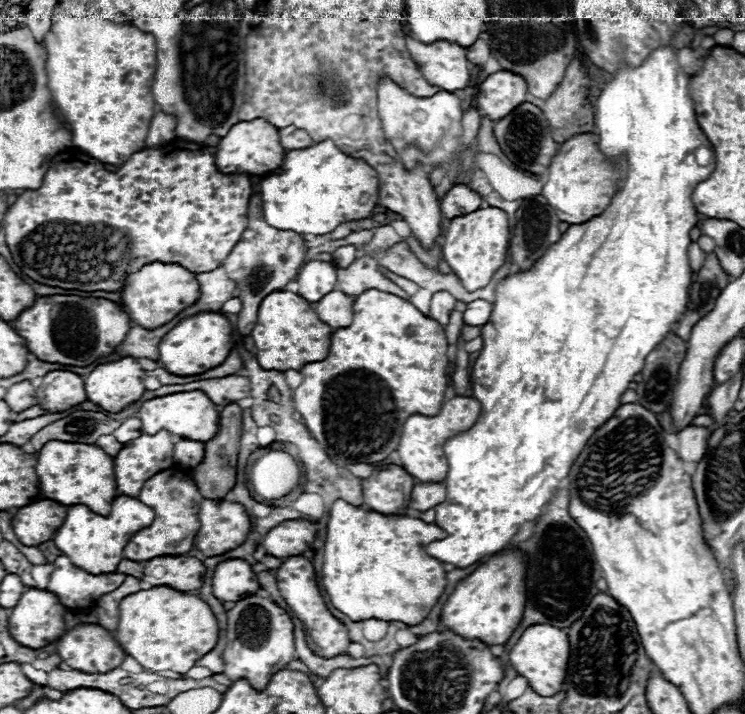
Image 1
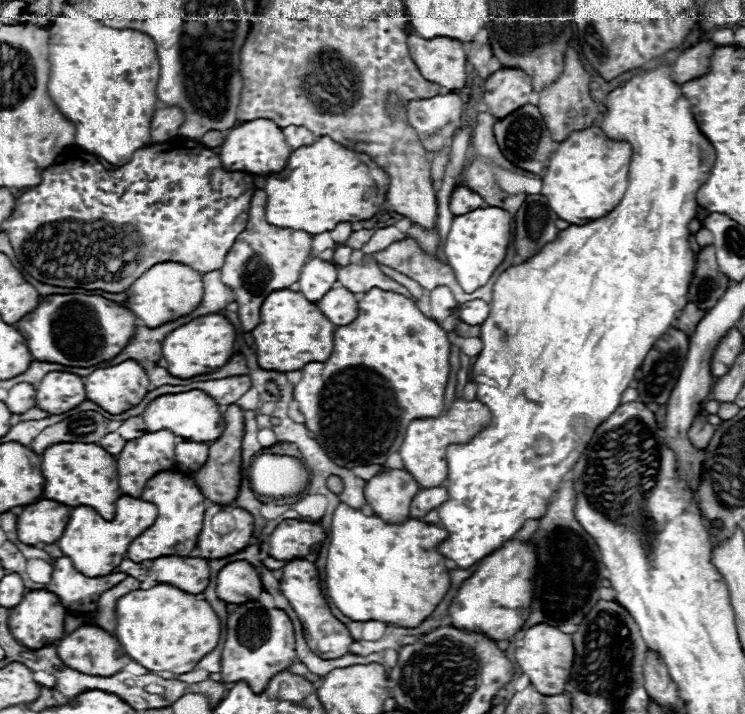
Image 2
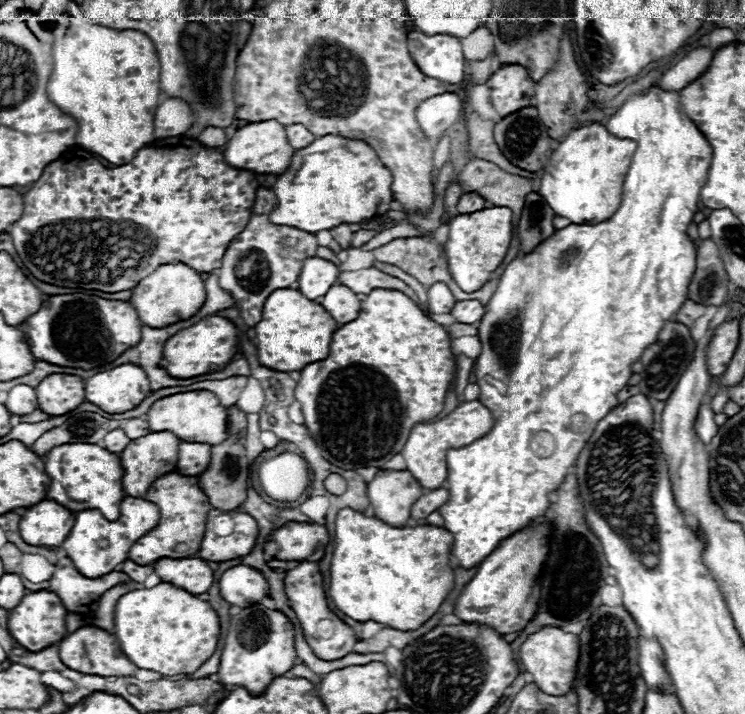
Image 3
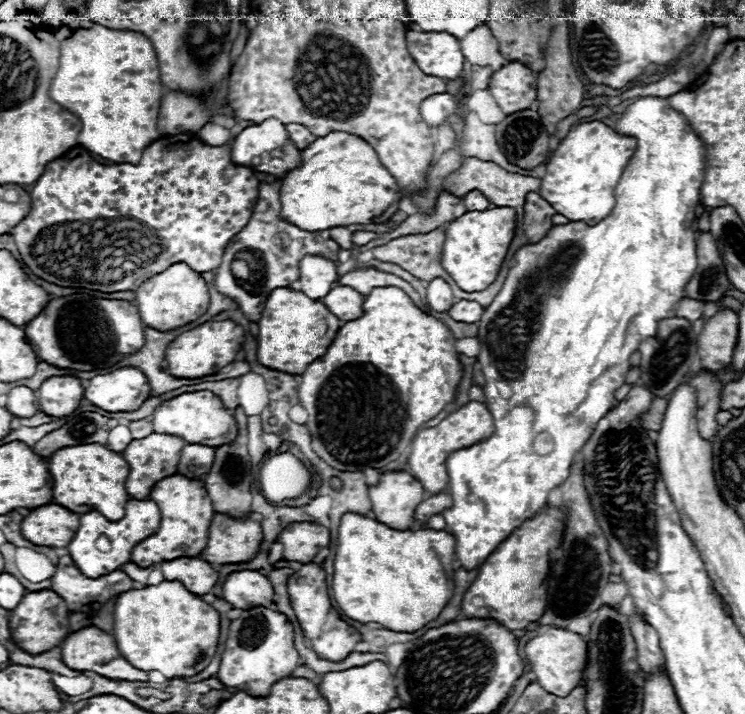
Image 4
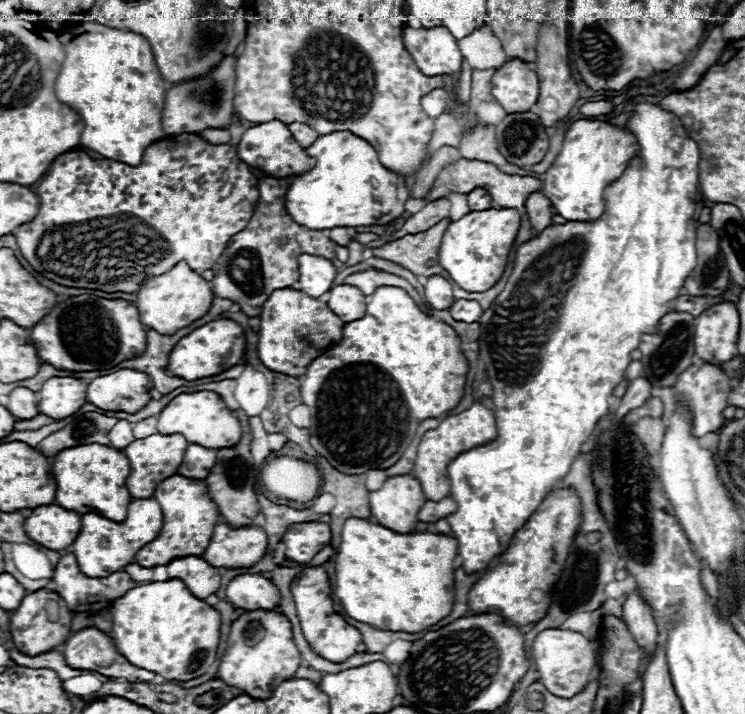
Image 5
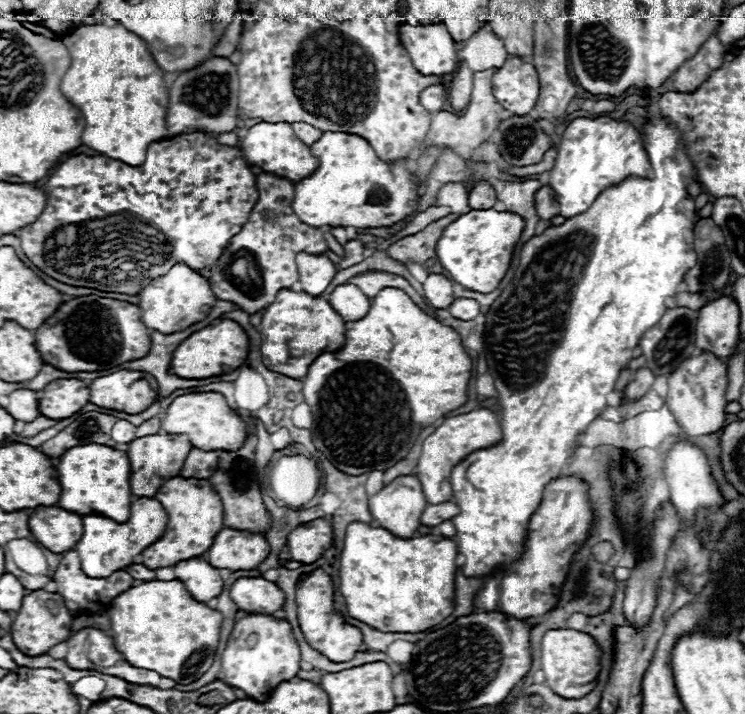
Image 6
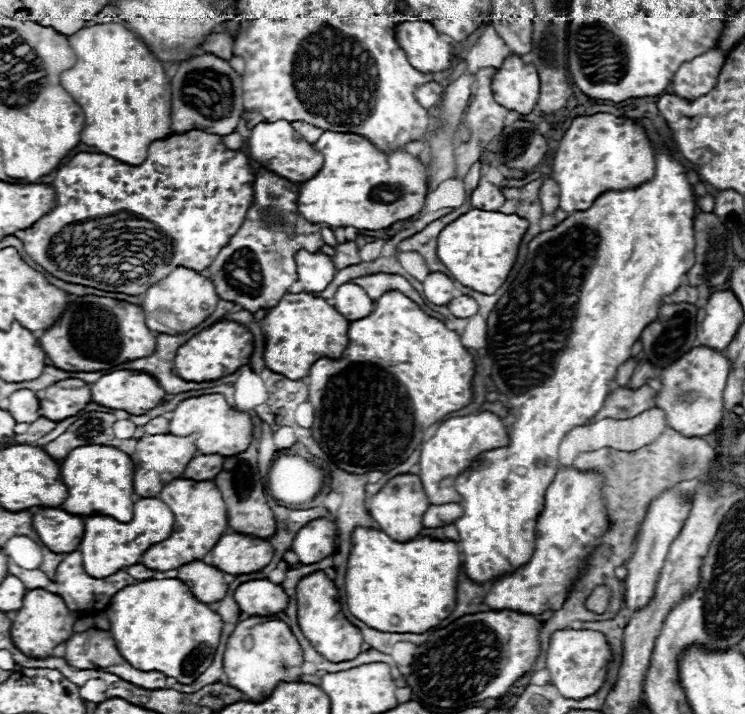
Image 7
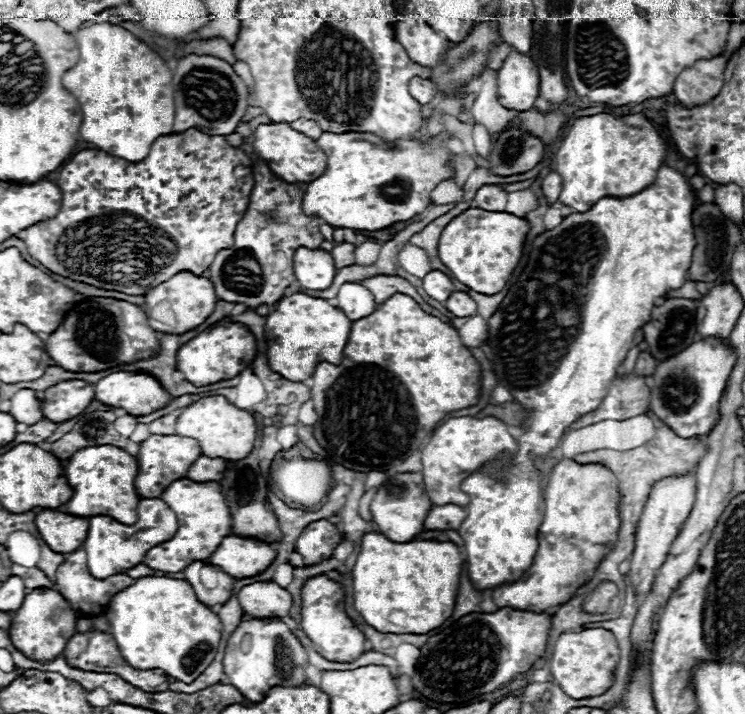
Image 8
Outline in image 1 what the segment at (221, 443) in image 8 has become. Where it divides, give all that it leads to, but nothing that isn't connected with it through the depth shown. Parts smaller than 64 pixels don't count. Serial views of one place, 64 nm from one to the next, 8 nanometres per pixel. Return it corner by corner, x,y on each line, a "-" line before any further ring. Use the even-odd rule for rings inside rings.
200,390
178,392
162,398
152,398
142,404
138,410
138,418
142,422
144,434
156,434
156,430
168,430
180,438
196,438
198,442
208,442
218,432
218,410
216,404

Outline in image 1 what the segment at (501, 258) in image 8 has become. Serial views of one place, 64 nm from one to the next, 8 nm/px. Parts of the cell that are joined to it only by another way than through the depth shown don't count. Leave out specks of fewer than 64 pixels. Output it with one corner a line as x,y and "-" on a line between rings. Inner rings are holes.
488,206
450,220
446,236
442,240
442,254
452,272
460,278
462,286
468,292
474,292
478,288
484,288
492,280
494,272
504,264
508,244
510,244
510,226
506,212

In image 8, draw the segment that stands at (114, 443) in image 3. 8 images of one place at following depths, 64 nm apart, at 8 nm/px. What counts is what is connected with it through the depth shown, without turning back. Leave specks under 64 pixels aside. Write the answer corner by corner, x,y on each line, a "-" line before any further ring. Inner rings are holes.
126,414
126,416
122,416
122,418
116,418
116,420
114,420
114,428
116,428
116,432
118,432
120,436
130,438
130,434
132,434
132,432
134,432
134,428
136,428
136,420
134,420
134,416

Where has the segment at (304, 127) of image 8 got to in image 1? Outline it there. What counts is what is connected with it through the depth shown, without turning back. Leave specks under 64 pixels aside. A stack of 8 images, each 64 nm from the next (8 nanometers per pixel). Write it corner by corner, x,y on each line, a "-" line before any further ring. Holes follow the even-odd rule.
294,126
280,128
278,136
280,136
280,144
284,150
302,150
302,148
310,148
314,144
306,130
298,130

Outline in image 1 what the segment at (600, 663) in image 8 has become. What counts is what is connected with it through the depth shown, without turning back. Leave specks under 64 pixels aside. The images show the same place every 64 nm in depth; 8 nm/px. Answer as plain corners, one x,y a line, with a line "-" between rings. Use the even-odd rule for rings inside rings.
550,624
528,626
522,632
522,636
518,638
518,642
512,646
508,658
510,658
510,666
528,680
532,690
536,690
538,694
544,694
544,696
552,696
552,694
560,692
560,686
566,676
566,666
568,666
568,658
570,658
568,634

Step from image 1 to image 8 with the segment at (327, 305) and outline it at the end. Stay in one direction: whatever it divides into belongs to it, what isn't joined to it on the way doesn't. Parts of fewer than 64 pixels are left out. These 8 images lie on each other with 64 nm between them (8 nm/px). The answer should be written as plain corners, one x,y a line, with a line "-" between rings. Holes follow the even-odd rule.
346,282
340,286
338,290
338,308
350,318
364,318
364,314
372,314
372,310
376,310
376,302
374,296
358,282

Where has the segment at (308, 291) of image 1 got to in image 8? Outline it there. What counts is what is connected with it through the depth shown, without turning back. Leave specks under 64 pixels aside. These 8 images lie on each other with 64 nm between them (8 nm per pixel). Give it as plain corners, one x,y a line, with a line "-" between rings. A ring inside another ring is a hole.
298,248
294,254
296,280
308,290
326,290
336,274
330,252

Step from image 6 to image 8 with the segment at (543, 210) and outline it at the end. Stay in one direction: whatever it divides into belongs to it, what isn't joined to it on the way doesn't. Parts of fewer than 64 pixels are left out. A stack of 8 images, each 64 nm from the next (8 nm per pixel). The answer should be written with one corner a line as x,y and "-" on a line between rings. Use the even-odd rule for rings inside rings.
550,172
550,174
544,178
544,182
542,182
542,194
544,194
548,206
552,206
554,202
558,202
560,188
562,188
562,180
560,180
558,172

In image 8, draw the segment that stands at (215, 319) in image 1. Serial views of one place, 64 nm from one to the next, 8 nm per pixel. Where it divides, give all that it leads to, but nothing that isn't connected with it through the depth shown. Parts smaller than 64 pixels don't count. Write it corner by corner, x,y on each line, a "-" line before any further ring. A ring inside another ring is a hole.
232,322
230,326
216,324
204,332
200,332
196,338
186,342
178,354
176,354
176,370
184,374
188,382
194,386
204,386
204,384
214,384
226,378
234,378
240,374
240,370
248,368
256,356
256,338
254,334
238,322

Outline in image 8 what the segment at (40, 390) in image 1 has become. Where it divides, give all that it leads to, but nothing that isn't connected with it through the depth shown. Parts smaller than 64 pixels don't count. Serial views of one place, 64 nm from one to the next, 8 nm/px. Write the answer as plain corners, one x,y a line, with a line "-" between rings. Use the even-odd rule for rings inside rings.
64,380
42,392
40,410
50,422
64,422
80,412
94,400
94,386
84,380

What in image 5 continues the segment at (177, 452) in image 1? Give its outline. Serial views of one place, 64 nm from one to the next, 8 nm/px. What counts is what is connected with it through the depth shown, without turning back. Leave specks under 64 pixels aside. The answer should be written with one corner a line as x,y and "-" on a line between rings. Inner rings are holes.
188,444
182,464
178,468
178,474
186,478
206,478
216,464
216,450
214,448
202,448
198,444

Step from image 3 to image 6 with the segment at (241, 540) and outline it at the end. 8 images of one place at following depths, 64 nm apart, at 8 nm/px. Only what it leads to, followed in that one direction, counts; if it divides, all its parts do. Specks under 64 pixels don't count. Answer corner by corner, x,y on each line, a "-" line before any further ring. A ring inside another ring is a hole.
222,528
206,552
206,560
214,568
250,570
258,566
270,552
270,544
262,534
246,530

